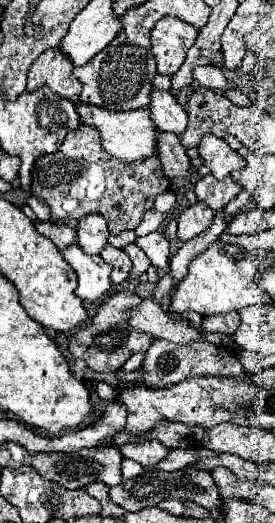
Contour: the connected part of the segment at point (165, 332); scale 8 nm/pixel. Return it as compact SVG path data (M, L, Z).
M143 299L141 307L133 309L129 319L131 327L149 333L153 339L165 339L179 345L197 343L203 339L203 333L193 329L187 321L173 321L153 299Z

